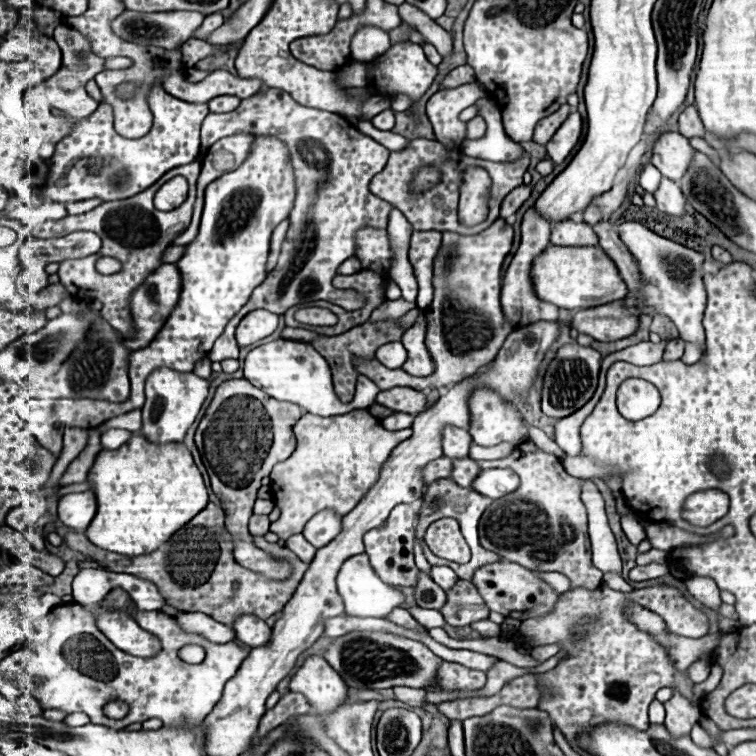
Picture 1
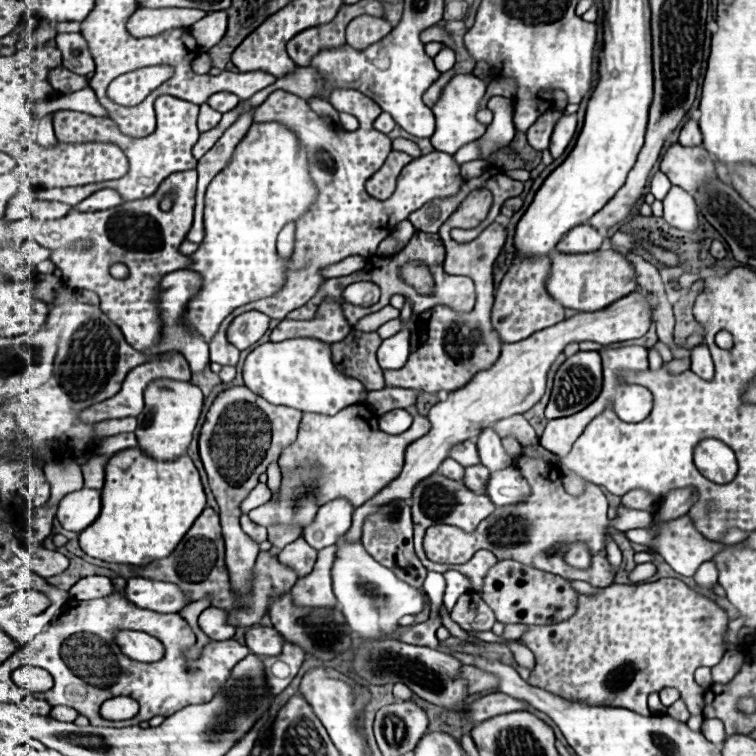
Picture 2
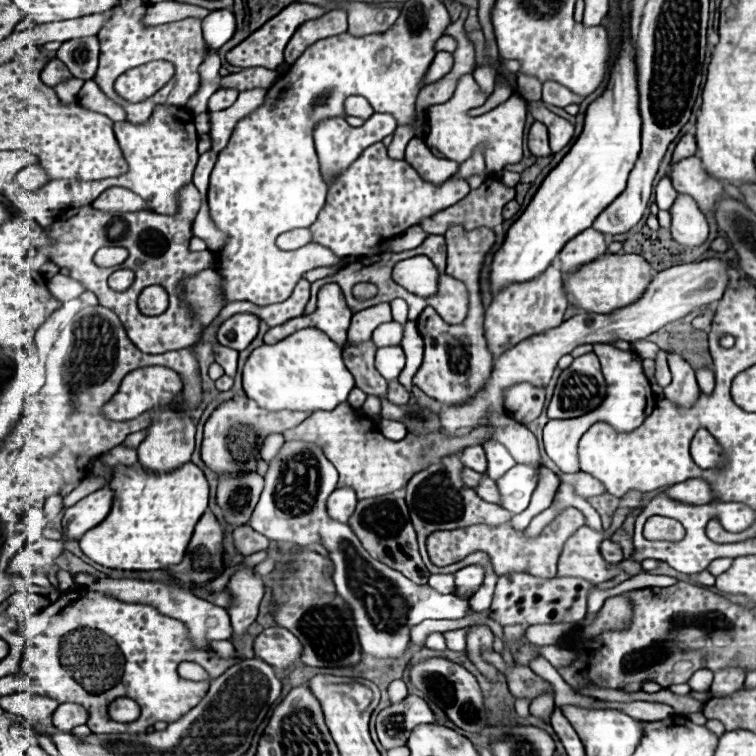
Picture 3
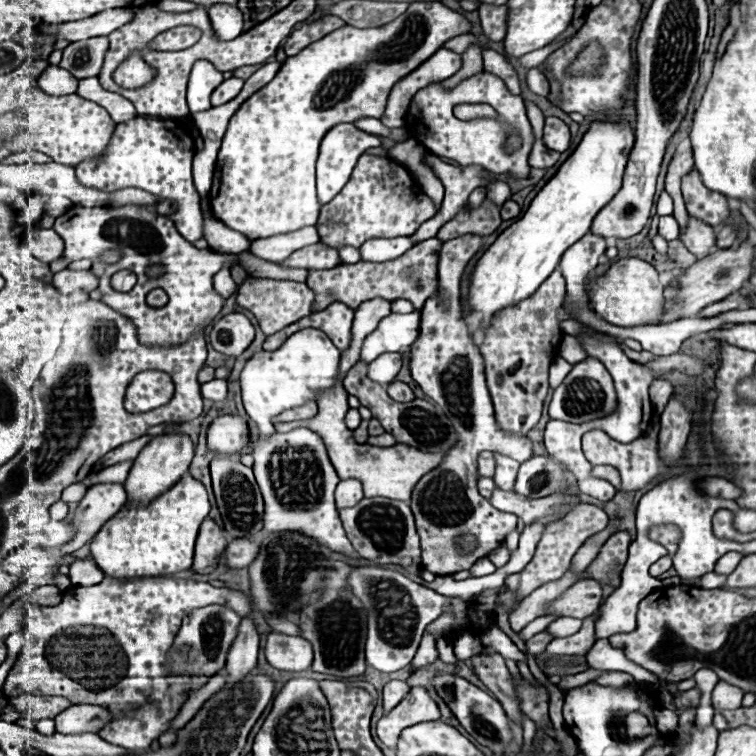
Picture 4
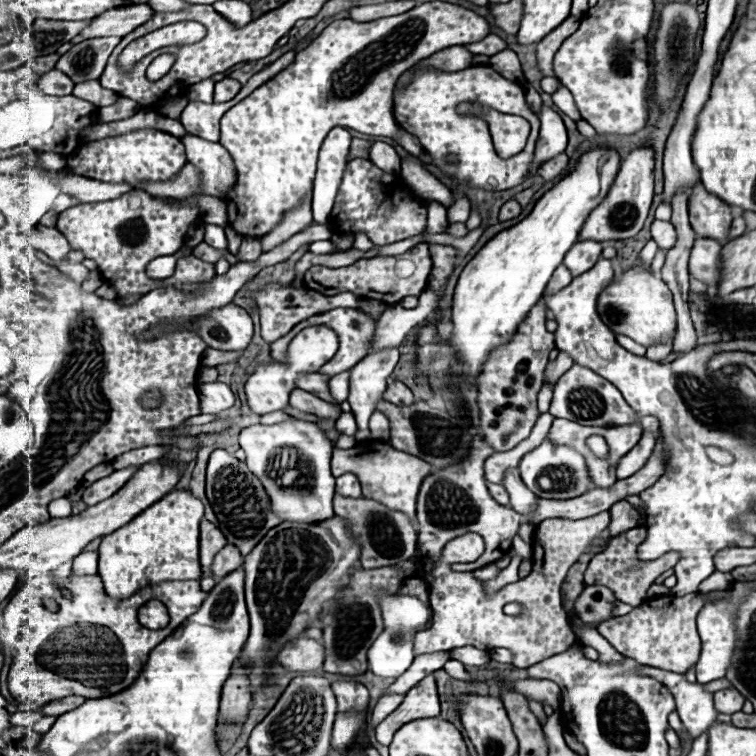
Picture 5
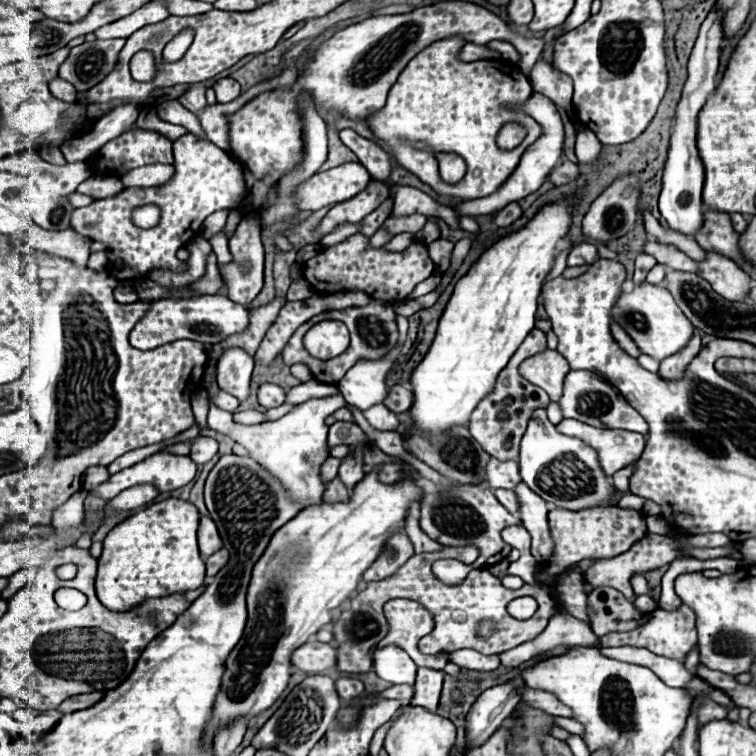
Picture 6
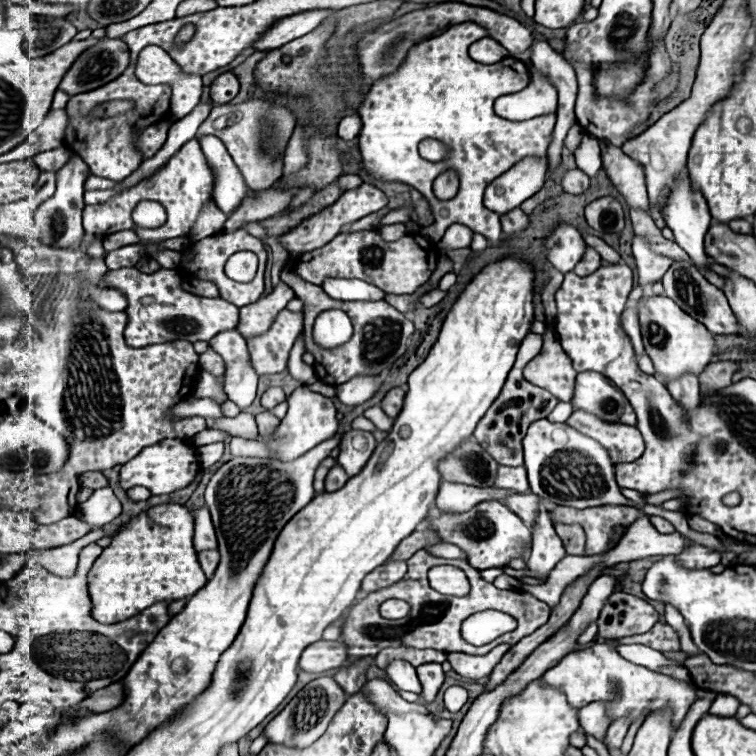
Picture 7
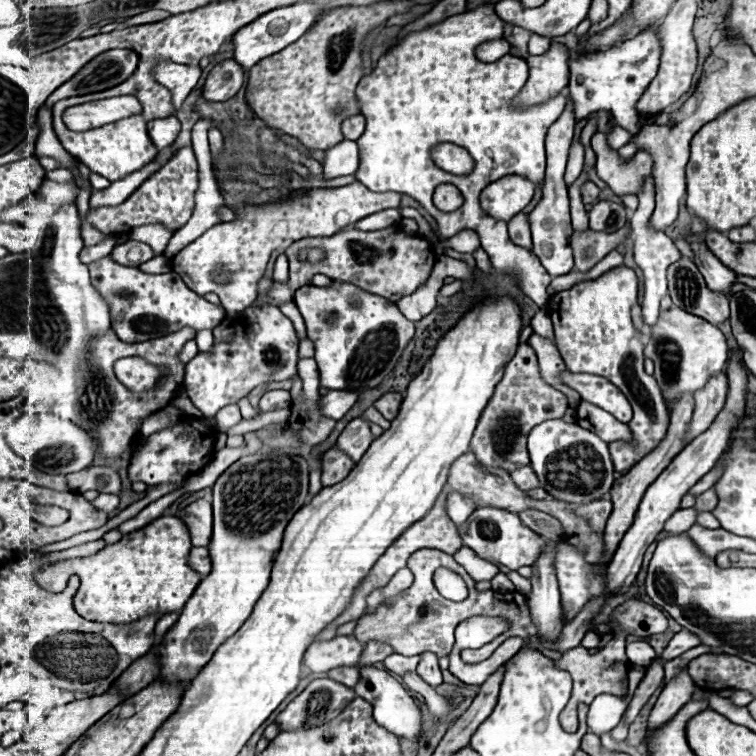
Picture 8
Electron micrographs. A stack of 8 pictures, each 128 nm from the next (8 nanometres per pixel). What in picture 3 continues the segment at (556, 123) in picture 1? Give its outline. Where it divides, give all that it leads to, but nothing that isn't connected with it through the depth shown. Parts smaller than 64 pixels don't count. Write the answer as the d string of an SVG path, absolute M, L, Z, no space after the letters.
M542 122L532 124L532 128L528 132L528 148L530 148L530 154L536 158L552 156L552 150L548 146L548 132Z

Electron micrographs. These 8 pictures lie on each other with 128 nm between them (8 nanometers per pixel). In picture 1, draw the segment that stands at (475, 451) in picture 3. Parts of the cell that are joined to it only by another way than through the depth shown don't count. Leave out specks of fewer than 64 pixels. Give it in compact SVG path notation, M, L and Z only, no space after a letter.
M446 426L444 434L442 434L442 450L444 456L456 460L456 458L468 458L472 446L472 438L466 430L462 428L454 428L454 426Z

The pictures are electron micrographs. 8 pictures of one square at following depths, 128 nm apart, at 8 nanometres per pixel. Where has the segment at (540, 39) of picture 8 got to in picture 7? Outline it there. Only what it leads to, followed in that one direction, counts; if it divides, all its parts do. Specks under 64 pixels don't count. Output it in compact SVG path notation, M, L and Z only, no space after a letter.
M536 42L532 46L532 56L530 56L534 68L544 72L554 86L558 86L558 122L552 130L550 144L548 144L548 178L552 172L558 168L562 160L562 146L564 138L570 130L570 126L576 122L574 116L574 104L576 104L576 72L574 68L564 60L562 54L554 52L548 42Z

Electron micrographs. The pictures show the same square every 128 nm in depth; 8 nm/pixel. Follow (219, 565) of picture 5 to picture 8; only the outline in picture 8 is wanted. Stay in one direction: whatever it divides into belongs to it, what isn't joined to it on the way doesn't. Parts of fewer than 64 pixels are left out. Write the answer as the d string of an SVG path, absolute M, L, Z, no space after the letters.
M192 546L192 548L190 548L190 554L188 554L188 564L190 564L190 568L194 568L200 576L206 576L206 574L210 572L208 548Z

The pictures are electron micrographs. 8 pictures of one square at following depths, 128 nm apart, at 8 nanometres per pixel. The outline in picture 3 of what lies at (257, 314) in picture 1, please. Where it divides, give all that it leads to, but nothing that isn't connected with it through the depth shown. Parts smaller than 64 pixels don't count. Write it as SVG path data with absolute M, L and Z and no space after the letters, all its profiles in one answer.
M234 314L230 316L216 332L216 338L222 346L242 352L258 334L260 320L254 314Z

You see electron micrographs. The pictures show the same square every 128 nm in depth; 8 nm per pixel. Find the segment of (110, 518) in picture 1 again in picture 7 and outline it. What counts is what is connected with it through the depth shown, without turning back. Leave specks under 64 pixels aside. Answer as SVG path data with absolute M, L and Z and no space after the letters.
M180 504L154 506L132 518L88 572L92 618L102 624L116 624L156 602L174 602L196 594L206 584L206 576L192 546L192 530L192 512Z

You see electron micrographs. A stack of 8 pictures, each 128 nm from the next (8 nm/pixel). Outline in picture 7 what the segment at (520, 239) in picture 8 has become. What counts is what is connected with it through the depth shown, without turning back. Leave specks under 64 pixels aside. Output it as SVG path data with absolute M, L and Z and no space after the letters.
M518 208L518 210L512 210L510 214L502 214L500 220L502 220L502 230L504 230L504 234L524 232L524 230L528 228L528 224L530 224L528 214L524 214L520 208Z

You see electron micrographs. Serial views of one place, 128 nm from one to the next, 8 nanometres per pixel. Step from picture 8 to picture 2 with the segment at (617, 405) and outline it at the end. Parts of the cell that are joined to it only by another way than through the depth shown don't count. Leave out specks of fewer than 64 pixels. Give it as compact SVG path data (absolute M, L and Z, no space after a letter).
M576 352L556 372L552 396L546 406L546 418L548 420L564 418L564 416L572 416L580 410L584 410L598 398L600 390L602 390L602 364L600 364L598 352Z

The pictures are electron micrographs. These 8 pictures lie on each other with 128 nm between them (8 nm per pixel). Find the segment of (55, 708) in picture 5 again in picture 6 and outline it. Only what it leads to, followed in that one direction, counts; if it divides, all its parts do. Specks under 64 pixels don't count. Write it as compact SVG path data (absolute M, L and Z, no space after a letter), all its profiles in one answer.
M92 692L92 694L80 694L80 696L72 696L68 700L64 700L58 710L62 714L68 714L68 712L76 712L76 710L86 710L90 706L94 706L96 702L100 702L102 698L106 696L106 692Z

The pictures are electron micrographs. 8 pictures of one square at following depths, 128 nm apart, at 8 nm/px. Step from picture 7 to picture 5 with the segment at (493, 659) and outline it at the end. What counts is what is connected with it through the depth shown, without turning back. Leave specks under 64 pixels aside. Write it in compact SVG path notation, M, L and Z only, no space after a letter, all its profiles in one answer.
M464 646L464 648L450 650L450 658L462 662L464 666L484 666L490 662L490 652L478 650L472 646Z

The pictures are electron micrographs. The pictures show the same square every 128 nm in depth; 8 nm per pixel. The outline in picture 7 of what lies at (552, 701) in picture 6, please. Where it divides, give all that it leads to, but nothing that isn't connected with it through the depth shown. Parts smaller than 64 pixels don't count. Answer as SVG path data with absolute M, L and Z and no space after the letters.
M596 700L596 702L590 702L588 706L580 708L578 718L580 718L582 730L584 730L586 734L590 734L590 736L594 736L596 740L604 743L608 726L612 724L610 714L608 714L608 706L606 706L604 700Z

